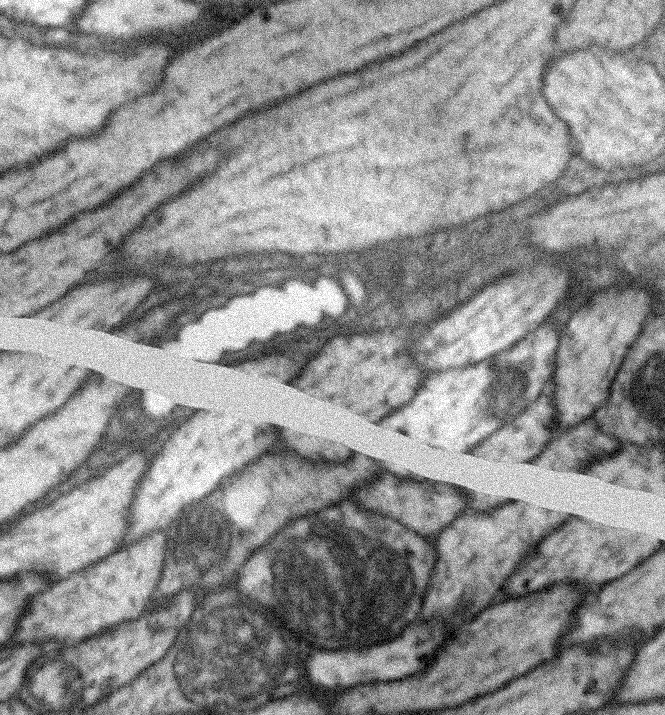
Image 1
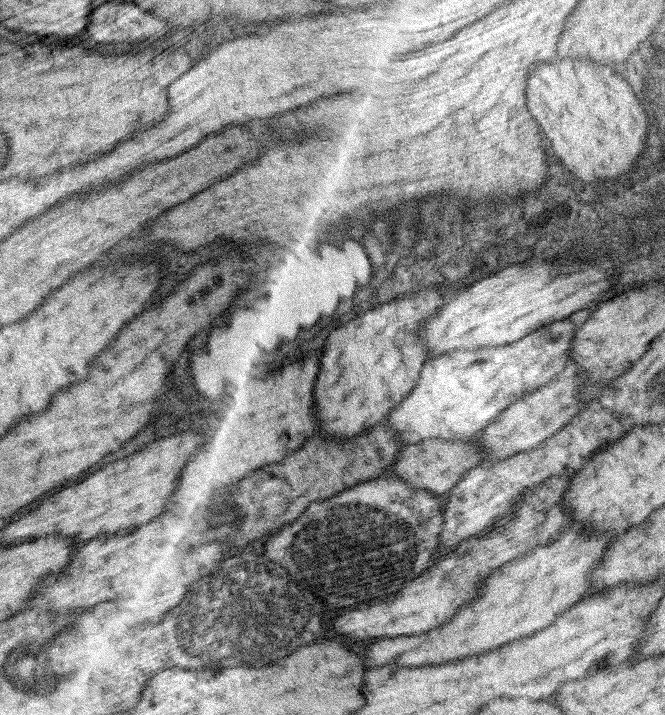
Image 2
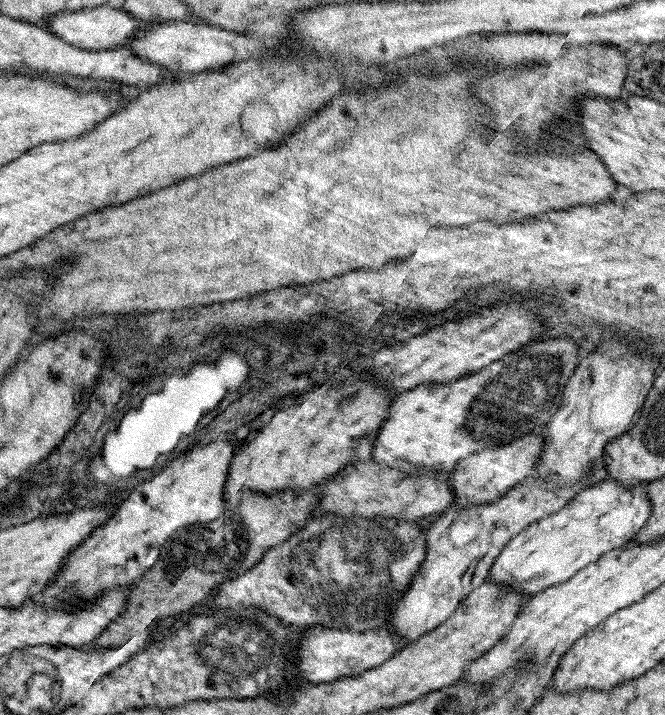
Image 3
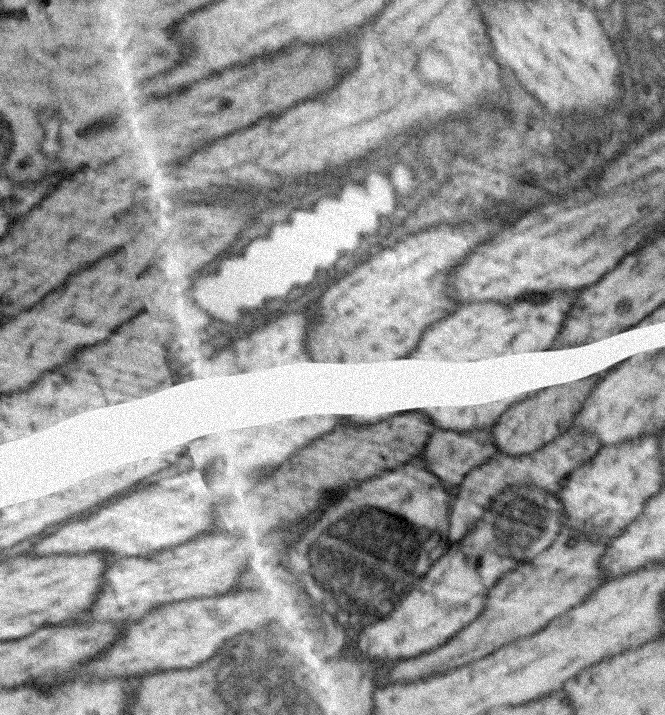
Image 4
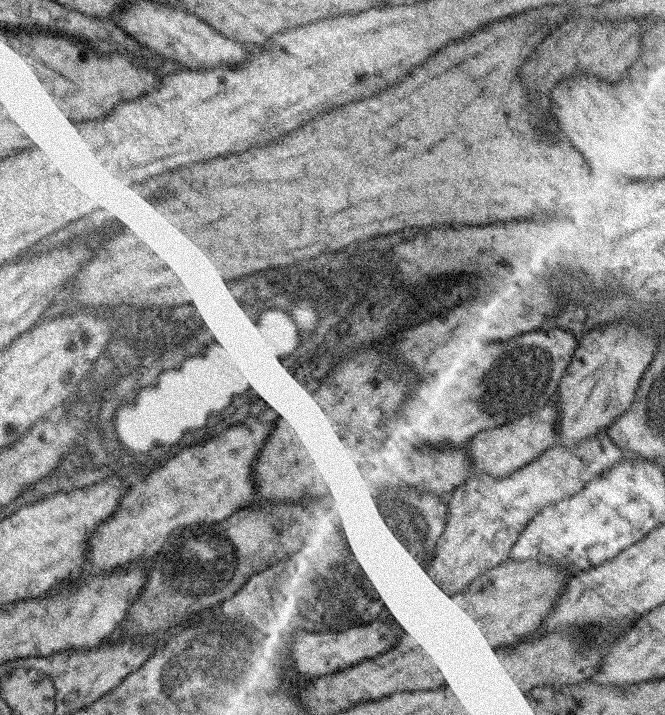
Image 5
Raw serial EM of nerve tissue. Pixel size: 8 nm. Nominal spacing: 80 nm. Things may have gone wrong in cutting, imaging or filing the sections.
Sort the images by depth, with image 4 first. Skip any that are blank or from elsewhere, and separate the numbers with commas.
4, 2, 1, 5, 3

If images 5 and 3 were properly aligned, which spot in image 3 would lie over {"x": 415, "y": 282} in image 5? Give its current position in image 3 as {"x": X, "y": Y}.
{"x": 424, "y": 285}

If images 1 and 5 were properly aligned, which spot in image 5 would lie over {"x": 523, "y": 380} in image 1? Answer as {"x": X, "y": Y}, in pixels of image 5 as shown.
{"x": 543, "y": 370}

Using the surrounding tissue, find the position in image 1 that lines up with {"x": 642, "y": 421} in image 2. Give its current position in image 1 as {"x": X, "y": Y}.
{"x": 636, "y": 426}

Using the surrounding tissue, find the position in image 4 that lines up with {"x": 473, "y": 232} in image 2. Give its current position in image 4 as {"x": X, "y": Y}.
{"x": 466, "y": 186}

